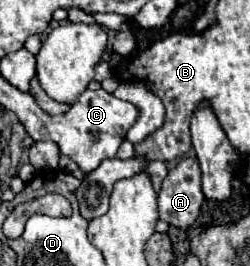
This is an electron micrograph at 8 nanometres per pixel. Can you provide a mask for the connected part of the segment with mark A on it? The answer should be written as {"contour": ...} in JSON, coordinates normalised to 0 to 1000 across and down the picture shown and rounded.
{"contour":[[[732,594],[652,677],[636,722],[644,827],[748,865],[804,805],[804,632],[780,594]]]}

